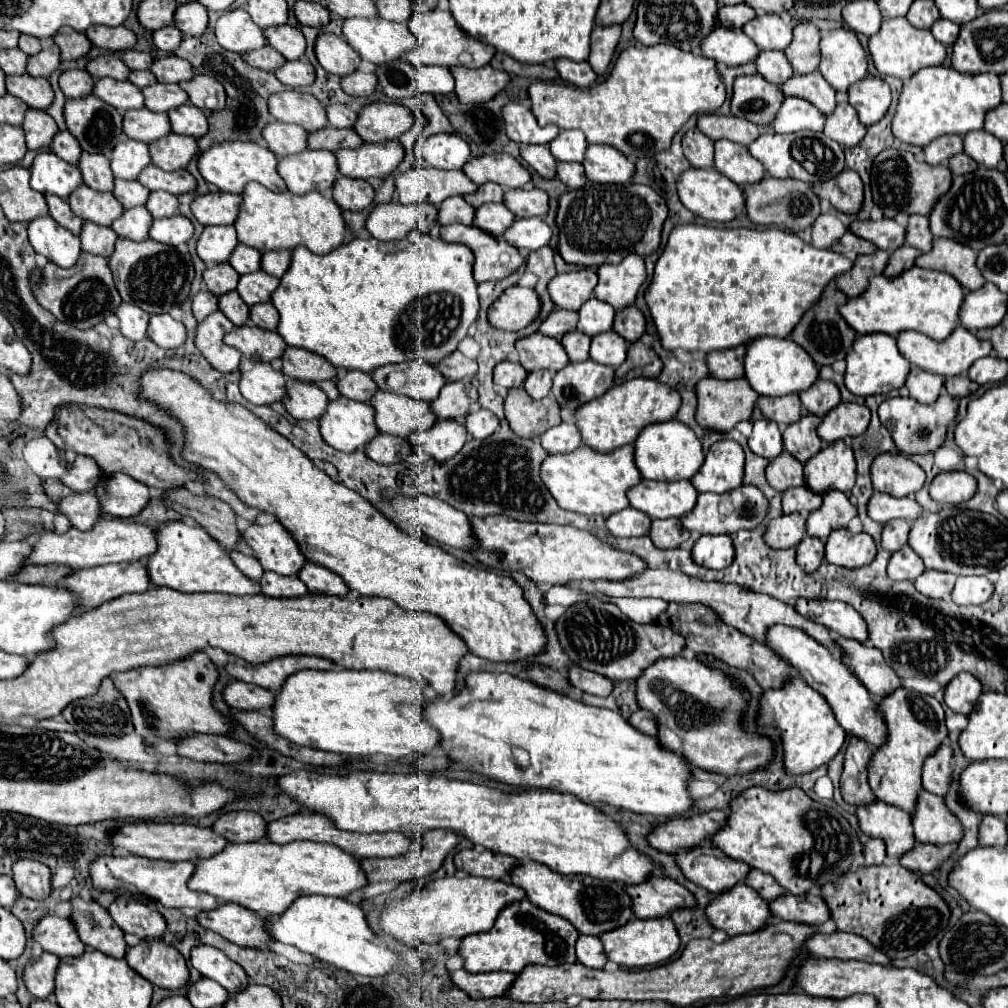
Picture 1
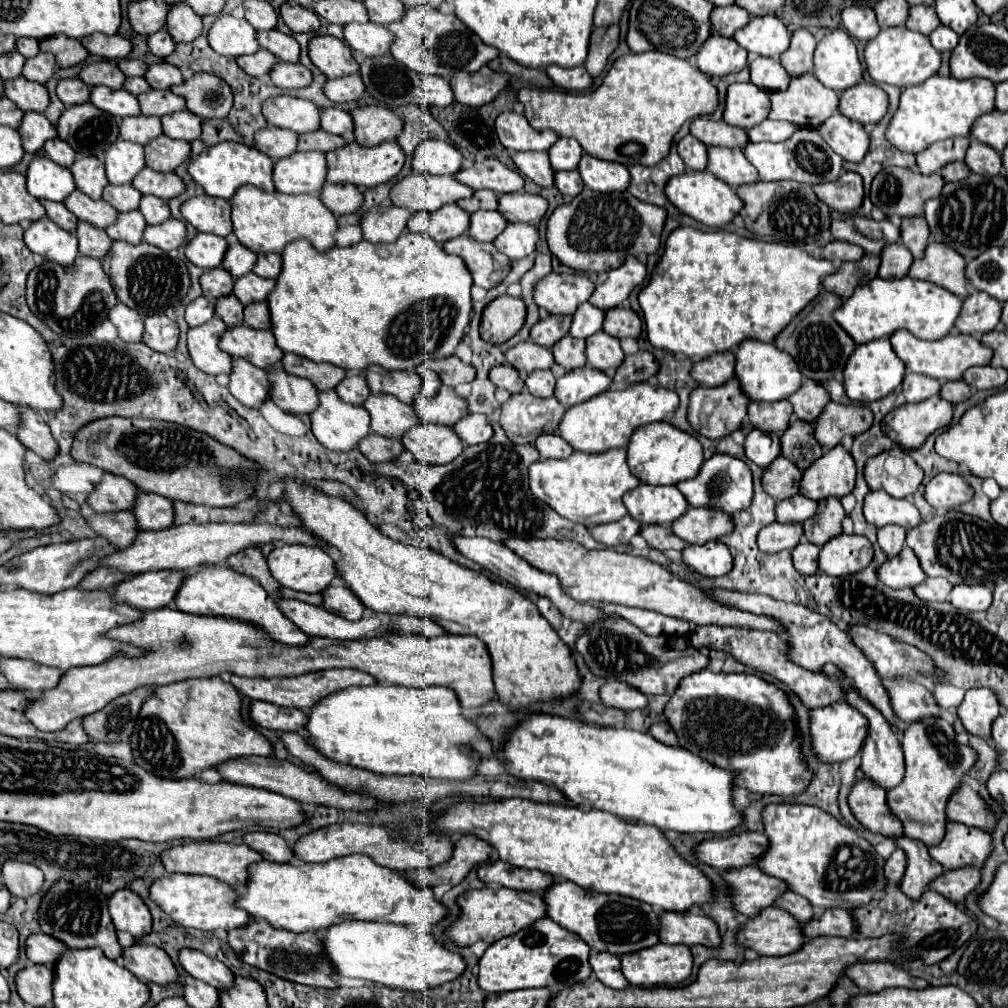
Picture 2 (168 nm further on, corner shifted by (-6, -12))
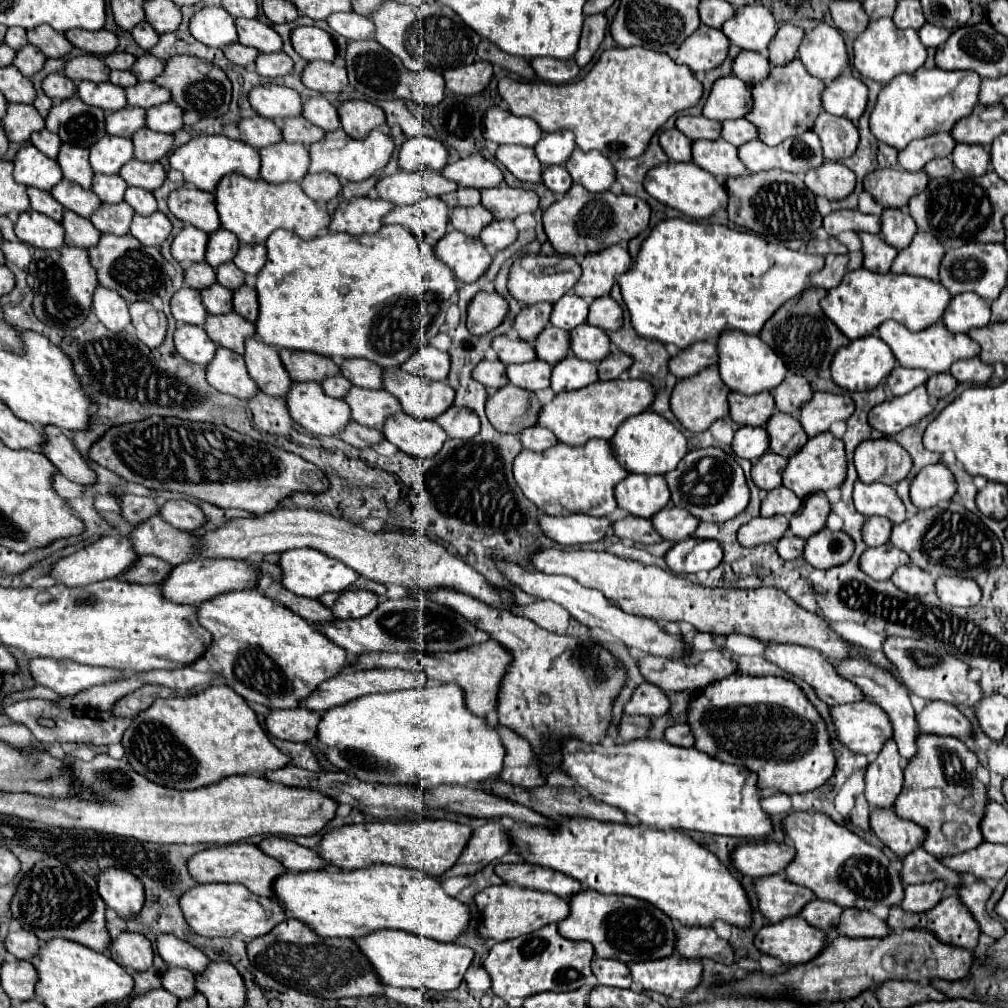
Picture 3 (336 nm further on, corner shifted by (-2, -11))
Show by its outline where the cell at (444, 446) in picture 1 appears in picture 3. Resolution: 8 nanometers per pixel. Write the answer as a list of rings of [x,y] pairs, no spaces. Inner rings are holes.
[[[403,411],[385,421],[383,435],[397,445],[397,449],[419,459],[437,455],[445,443],[445,431],[435,421],[417,419]]]

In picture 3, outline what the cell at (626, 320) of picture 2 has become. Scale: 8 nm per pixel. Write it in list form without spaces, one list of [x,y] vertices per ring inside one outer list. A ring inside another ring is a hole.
[[[605,295],[605,297],[595,299],[591,303],[587,323],[595,325],[595,327],[601,327],[605,331],[617,331],[623,325],[623,309],[615,299]]]

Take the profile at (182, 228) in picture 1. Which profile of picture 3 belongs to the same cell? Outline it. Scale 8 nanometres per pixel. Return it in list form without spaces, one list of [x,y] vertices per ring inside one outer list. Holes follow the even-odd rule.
[[[153,213],[149,217],[135,215],[131,223],[131,233],[143,243],[143,245],[155,245],[161,247],[161,243],[171,235],[171,221],[161,213]]]

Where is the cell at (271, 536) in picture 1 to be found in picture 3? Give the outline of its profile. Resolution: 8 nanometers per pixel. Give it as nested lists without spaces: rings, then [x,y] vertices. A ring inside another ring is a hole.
[[[289,549],[289,551],[281,553],[279,567],[281,567],[283,587],[293,591],[295,595],[311,597],[311,599],[317,599],[327,591],[339,593],[339,591],[347,589],[359,577],[353,569],[345,567],[341,561],[335,561],[335,559],[331,559],[319,551],[313,551],[313,549]]]

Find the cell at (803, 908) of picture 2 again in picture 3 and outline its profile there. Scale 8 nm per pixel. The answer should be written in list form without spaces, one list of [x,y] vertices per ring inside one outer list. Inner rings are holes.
[[[809,901],[801,911],[799,911],[799,917],[803,917],[809,925],[829,933],[833,929],[833,925],[839,921],[839,915],[841,915],[841,907],[835,905],[835,903],[829,903],[829,901]]]

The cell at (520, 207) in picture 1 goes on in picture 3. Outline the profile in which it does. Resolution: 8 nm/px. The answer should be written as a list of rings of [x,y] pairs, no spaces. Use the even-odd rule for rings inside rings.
[[[495,187],[481,191],[481,203],[495,219],[515,219],[521,213],[533,213],[539,207],[539,197],[527,189]]]

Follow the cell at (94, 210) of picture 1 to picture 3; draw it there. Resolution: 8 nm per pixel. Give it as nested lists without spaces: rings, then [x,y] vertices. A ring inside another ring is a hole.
[[[67,179],[57,183],[57,187],[53,187],[51,195],[65,209],[69,209],[69,211],[73,211],[85,219],[89,219],[101,207],[101,199],[97,199],[97,195],[93,195],[93,191],[87,191],[81,185],[69,183]]]

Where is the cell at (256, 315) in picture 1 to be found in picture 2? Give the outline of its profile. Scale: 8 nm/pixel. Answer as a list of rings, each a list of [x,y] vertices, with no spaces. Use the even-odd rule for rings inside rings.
[[[257,302],[257,304],[245,306],[245,322],[257,330],[269,330],[271,318],[269,318],[267,302]]]

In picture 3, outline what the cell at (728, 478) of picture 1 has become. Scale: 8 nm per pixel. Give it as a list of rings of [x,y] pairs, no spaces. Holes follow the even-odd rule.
[[[717,447],[689,451],[685,459],[681,459],[677,469],[669,471],[665,479],[671,489],[671,503],[687,509],[701,521],[723,523],[739,515],[749,505],[749,487],[743,469],[739,467],[733,455]]]

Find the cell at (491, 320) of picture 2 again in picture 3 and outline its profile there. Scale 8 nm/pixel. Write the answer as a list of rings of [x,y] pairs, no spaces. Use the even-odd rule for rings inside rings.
[[[479,291],[467,307],[467,327],[473,335],[485,335],[501,325],[507,313],[509,305],[501,295]]]

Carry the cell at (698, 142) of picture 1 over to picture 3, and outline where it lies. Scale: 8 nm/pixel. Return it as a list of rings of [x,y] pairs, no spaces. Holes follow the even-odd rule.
[[[669,129],[669,131],[661,133],[659,143],[661,143],[663,151],[669,155],[669,159],[673,159],[677,163],[693,161],[691,139],[687,139],[679,129]]]

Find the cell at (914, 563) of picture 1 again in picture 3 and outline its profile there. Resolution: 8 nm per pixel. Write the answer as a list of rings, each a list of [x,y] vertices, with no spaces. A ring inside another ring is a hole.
[[[887,543],[885,547],[875,547],[875,549],[869,547],[859,559],[861,571],[877,581],[891,579],[891,575],[903,565],[911,565],[909,555],[905,555],[905,551],[893,547],[891,543]]]

